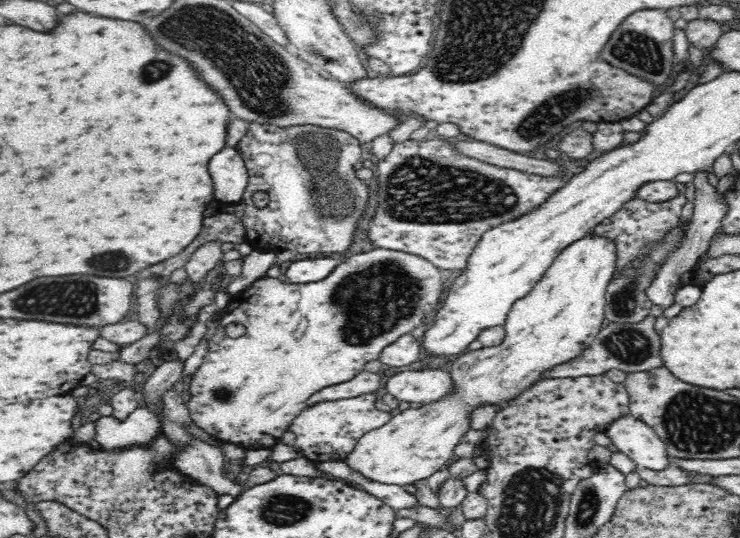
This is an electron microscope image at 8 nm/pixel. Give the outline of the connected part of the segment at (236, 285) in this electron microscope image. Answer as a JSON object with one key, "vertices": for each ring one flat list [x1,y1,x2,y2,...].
{"vertices":[[253,250,249,256,243,257,243,270,240,277,233,278,227,286,225,292,235,295,247,289,254,281,266,277,266,271,274,264,278,264,278,260,273,252]]}

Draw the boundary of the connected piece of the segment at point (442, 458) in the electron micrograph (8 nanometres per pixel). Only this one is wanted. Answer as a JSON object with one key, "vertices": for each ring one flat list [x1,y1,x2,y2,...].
{"vertices":[[586,235,584,238,577,240,576,243,572,243,569,247,566,247,564,251,558,255,558,258,554,260,554,264,550,266,548,272,545,276,540,279,540,282,536,283,536,286,521,299,518,299,510,309,510,312,507,312,506,320,503,324,504,334,503,340,499,342,498,345,491,345,490,347,482,347,479,350,466,350,460,355,457,355,456,360,453,360,452,368,450,368,450,380,451,386,447,390,444,396,440,396,438,400,430,402,422,406,422,408,408,408,400,412,397,416,393,416,386,424,383,424,380,428,375,428,370,430,364,436,361,436,354,447,354,450,345,458,345,463,362,473,366,478,375,480,376,482,382,482,382,484,393,484,393,485,412,485,418,480,424,480,424,478,430,478,434,472,438,472,452,456,454,456,454,448,458,446,458,443,465,440,464,434,468,432,471,428,471,420,478,411,481,411,482,408,503,408,508,402,516,399,518,395,521,395,524,391,528,391,530,387,536,386,538,382,541,382,542,379,550,379,549,375,554,368,560,366,561,364,568,363,569,360,575,359,577,356,580,356,582,352,590,348,590,345,594,342,596,335,600,332,600,329,606,324,605,320,605,293,607,292,607,286,611,282,611,279,615,274,615,248,614,244,610,242,610,239,600,239,594,237,594,235]]}

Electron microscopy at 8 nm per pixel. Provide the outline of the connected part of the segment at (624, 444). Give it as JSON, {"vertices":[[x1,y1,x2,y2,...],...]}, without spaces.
{"vertices":[[632,415,618,419,604,433,620,452,635,462,638,469,664,470,671,466,664,441,652,427]]}

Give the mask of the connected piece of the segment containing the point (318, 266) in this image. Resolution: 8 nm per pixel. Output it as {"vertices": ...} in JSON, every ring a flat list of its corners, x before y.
{"vertices":[[332,258,298,260,288,266,285,275,288,278,288,282,294,284,318,282,318,280,324,280,339,264,339,260,336,262]]}

